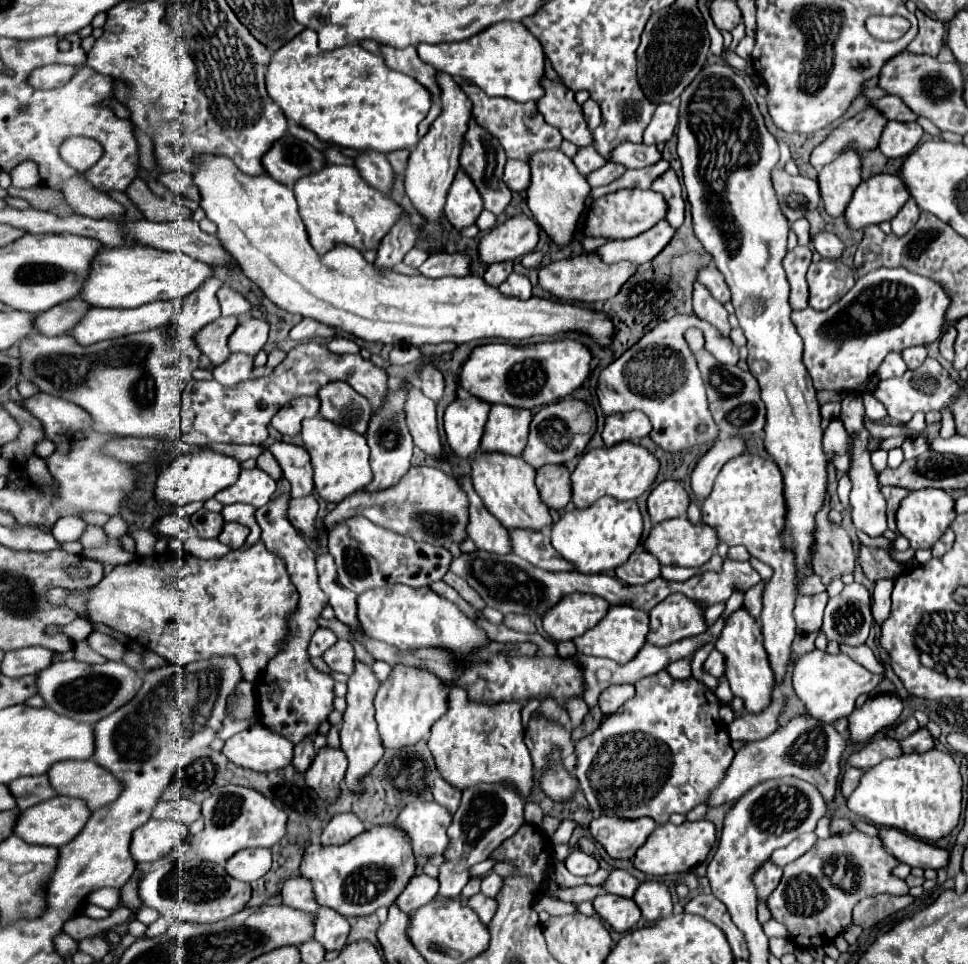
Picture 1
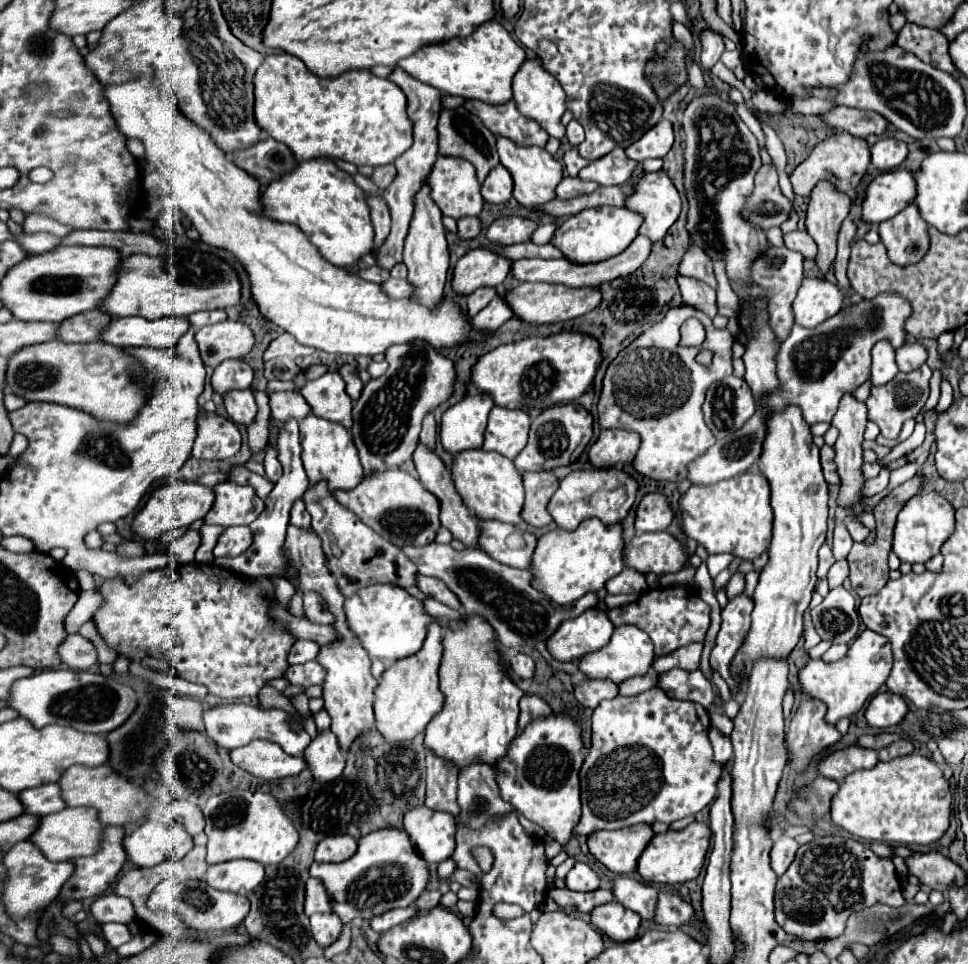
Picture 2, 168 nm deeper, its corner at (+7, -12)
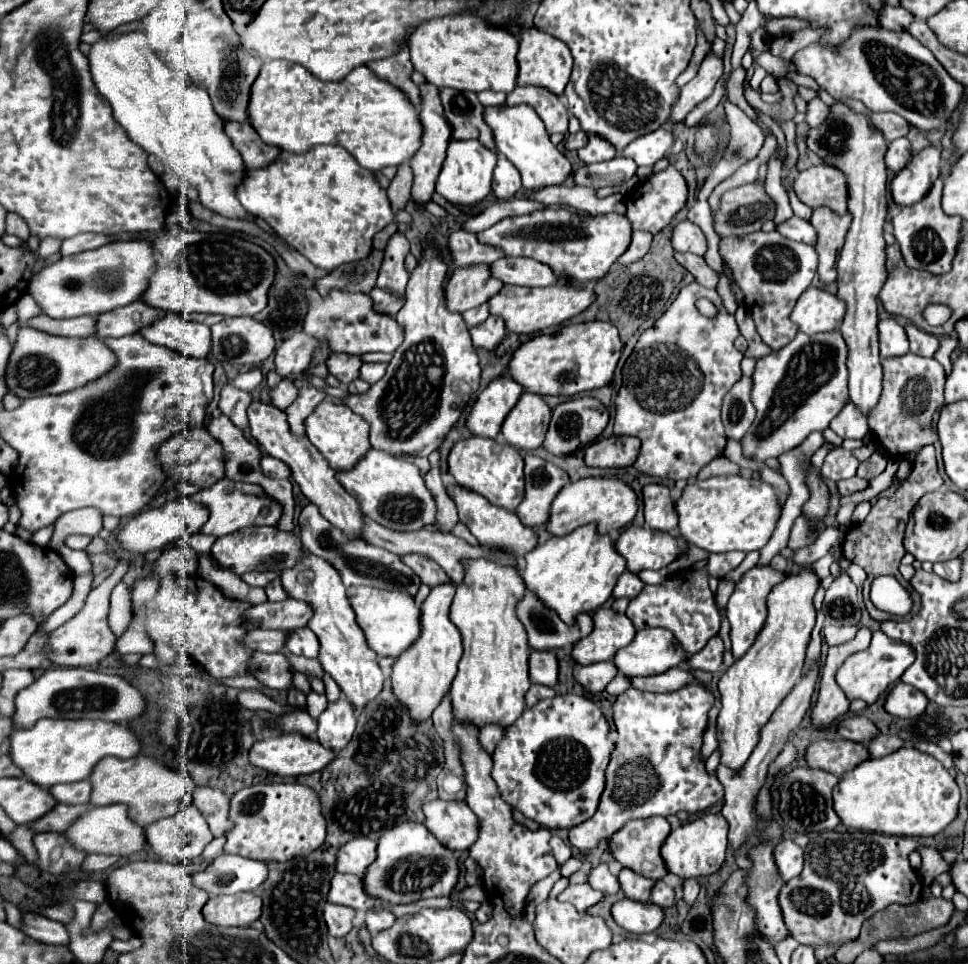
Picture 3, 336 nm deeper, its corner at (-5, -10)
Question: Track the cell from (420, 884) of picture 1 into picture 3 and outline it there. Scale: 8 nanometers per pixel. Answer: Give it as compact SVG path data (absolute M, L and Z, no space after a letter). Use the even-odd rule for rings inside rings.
M386 908L370 910L370 912L366 912L366 918L364 918L364 924L370 934L378 934L378 930L386 930L386 926L390 926L394 922L396 922L396 916L392 912L388 912Z

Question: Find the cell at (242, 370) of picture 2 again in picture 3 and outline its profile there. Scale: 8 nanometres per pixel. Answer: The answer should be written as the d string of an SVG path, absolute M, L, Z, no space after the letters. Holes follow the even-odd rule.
M226 384L222 388L222 394L220 394L220 402L218 402L218 408L224 416L228 416L232 420L234 426L238 426L240 430L248 428L248 418L246 418L246 410L252 402L252 396L244 390L238 390L234 388L232 384Z

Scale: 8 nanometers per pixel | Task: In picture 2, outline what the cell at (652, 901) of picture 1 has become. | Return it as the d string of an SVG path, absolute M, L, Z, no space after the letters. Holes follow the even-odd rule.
M616 876L612 886L616 902L624 908L634 910L642 920L654 922L656 904L658 904L658 888L646 882L640 882L630 876Z

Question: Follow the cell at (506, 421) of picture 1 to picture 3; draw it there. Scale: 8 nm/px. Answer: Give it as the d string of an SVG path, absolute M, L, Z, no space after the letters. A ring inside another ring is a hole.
M524 392L518 404L506 416L502 424L502 434L510 446L518 446L530 452L542 446L550 418L552 410L542 396Z

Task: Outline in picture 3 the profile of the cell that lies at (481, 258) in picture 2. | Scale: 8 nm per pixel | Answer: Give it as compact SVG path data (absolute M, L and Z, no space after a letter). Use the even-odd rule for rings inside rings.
M468 266L452 272L448 284L444 286L446 308L450 312L466 312L470 308L482 306L488 302L500 288L502 282L494 282L490 274L486 274L490 266Z

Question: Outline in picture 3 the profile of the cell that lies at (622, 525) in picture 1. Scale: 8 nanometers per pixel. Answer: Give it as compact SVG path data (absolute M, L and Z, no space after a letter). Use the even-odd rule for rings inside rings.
M580 526L562 538L552 536L546 544L530 550L524 560L526 568L522 578L526 588L568 626L576 622L578 614L598 610L612 596L618 576L626 570L626 560L614 554L614 540L608 534L606 538L598 538L594 526Z

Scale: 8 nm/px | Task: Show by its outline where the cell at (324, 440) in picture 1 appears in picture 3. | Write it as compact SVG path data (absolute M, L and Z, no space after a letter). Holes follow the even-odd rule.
M332 400L320 402L314 408L314 412L306 418L304 426L306 426L306 436L328 460L332 470L348 470L350 466L354 466L354 462L358 462L358 458L362 458L362 454L366 454L366 450L370 450L368 424L358 414L354 414L346 404Z

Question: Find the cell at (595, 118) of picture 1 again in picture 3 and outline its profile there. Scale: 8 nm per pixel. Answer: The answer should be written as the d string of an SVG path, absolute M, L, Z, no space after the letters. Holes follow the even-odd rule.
M578 132L578 134L568 134L566 136L566 140L564 140L564 150L566 152L572 152L572 150L578 150L578 148L582 148L582 146L586 146L586 132Z

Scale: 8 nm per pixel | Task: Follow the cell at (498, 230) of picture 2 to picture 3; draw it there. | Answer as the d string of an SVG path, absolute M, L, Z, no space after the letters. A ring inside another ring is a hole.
M542 208L532 214L504 218L484 232L478 232L478 242L498 248L504 256L534 258L552 268L560 280L570 280L574 286L584 286L602 280L612 264L630 246L632 226L622 214L588 216L566 208Z

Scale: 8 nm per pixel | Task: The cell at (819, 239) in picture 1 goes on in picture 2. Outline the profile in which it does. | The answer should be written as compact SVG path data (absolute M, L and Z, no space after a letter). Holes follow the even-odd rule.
M800 230L790 232L784 236L784 244L786 244L786 248L800 252L808 260L814 260L818 254L818 248L816 248L816 244L808 232L800 232Z

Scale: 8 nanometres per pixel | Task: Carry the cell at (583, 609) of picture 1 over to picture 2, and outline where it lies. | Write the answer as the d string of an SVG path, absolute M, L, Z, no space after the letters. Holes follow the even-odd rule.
M590 608L572 620L564 620L548 638L548 652L560 660L570 662L582 658L586 652L600 650L608 644L614 626L602 608Z

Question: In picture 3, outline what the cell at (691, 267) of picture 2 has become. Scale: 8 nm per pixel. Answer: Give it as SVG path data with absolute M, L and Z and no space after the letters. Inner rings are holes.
M684 220L674 226L672 230L672 246L674 250L690 250L698 256L704 256L706 252L706 238L700 226Z

